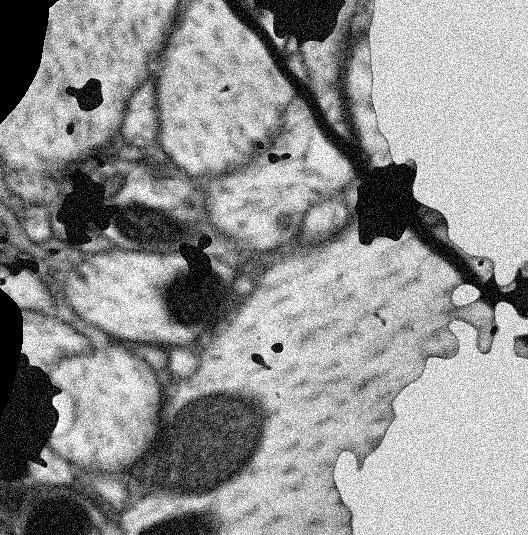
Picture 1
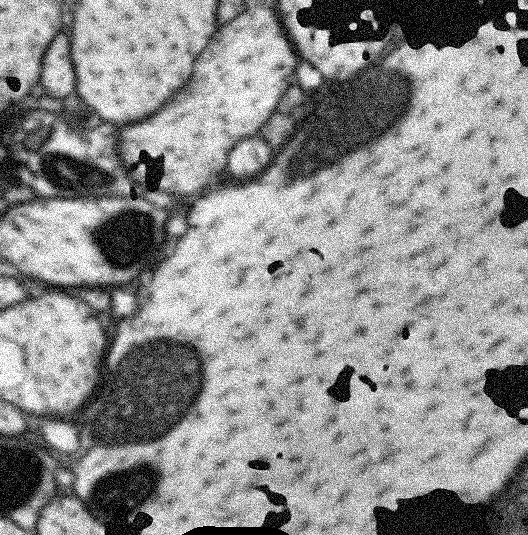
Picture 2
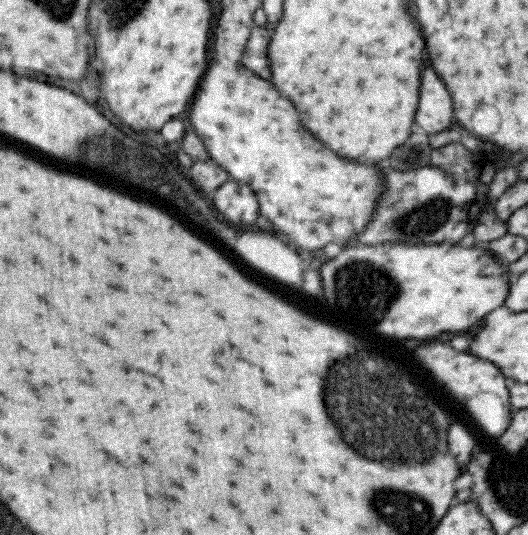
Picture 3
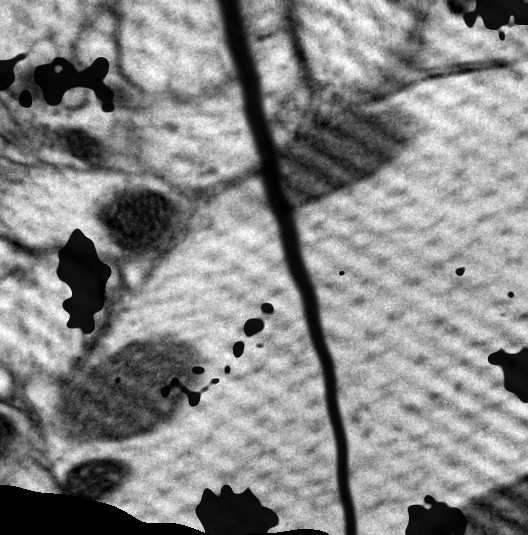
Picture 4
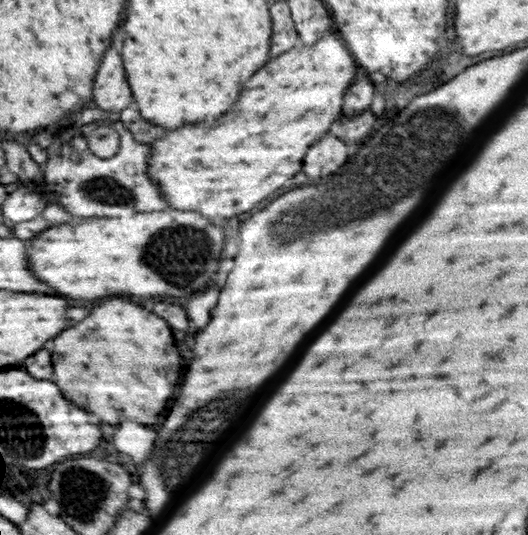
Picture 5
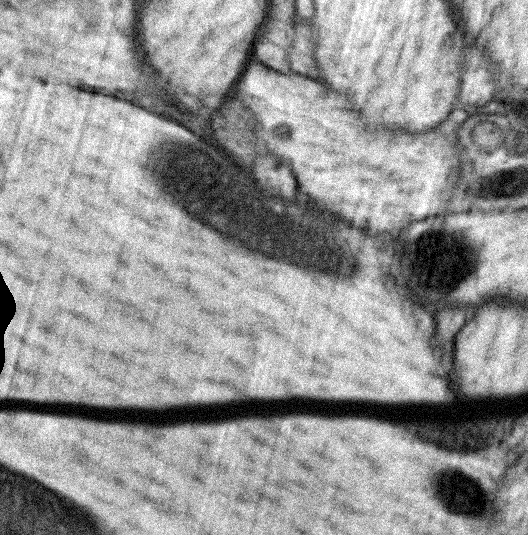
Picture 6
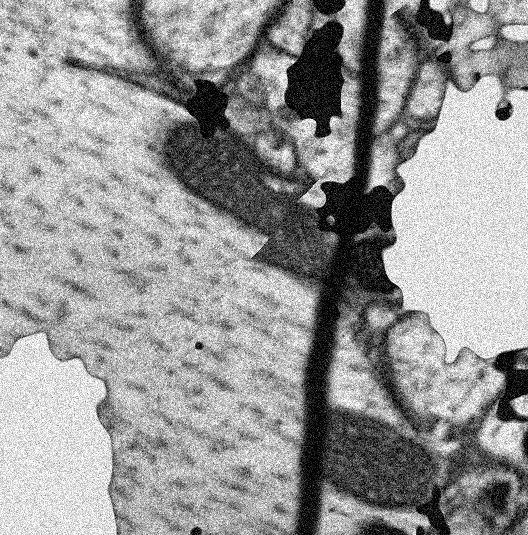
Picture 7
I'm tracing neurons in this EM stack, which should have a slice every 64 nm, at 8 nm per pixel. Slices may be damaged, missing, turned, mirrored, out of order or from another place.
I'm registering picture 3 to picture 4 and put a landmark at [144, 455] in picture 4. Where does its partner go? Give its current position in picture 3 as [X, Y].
[363, 483]

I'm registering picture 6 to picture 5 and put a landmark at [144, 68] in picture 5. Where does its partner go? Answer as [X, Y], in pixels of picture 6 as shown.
[437, 72]

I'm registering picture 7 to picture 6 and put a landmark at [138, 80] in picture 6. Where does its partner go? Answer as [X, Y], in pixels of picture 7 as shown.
[132, 57]

